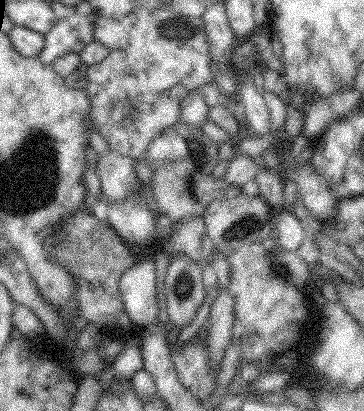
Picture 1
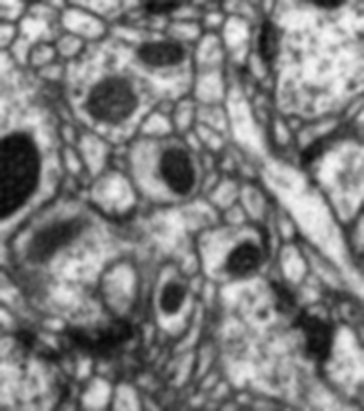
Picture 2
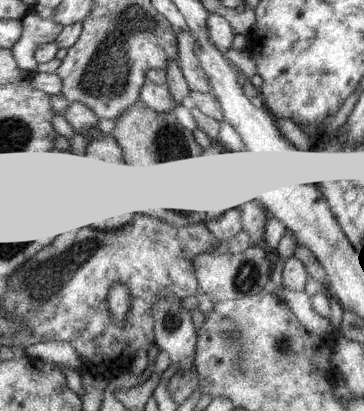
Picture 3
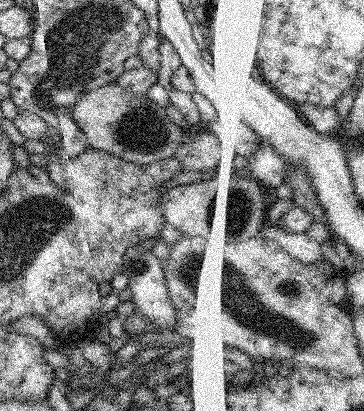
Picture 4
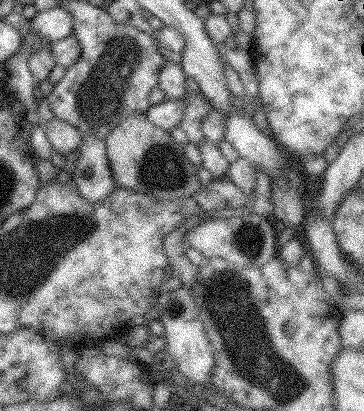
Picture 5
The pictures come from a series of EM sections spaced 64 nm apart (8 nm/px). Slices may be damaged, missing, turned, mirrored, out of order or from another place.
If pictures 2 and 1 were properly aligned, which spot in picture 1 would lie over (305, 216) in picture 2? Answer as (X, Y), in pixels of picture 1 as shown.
(311, 196)

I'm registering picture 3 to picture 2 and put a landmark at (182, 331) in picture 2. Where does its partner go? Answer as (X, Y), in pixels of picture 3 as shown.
(185, 345)

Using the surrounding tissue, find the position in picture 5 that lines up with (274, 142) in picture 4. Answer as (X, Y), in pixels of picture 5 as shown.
(273, 184)

